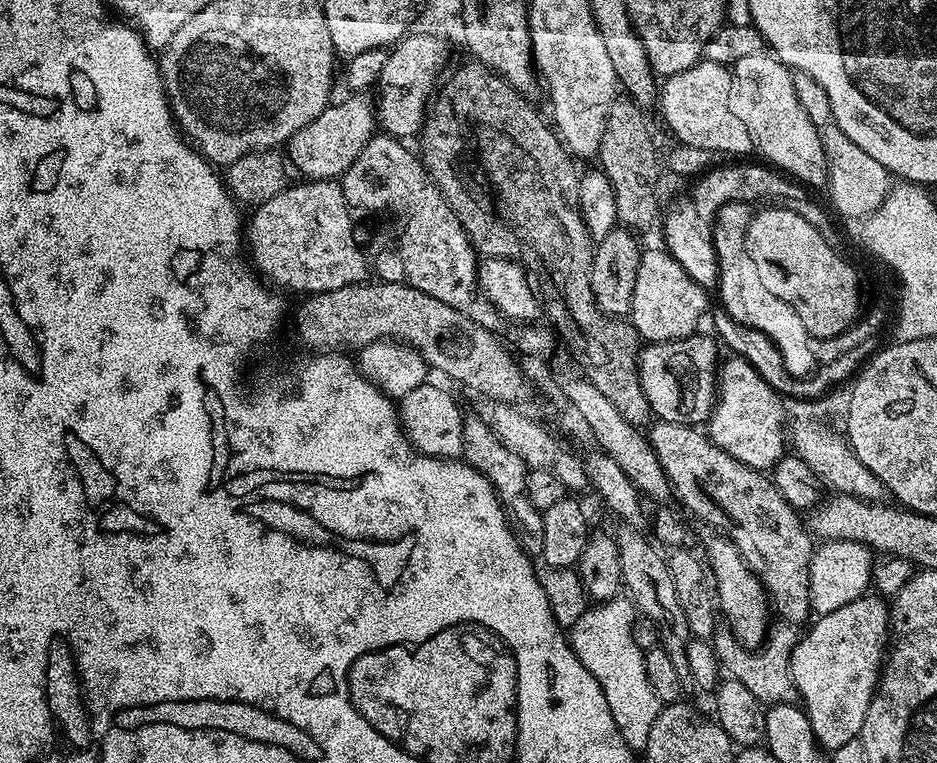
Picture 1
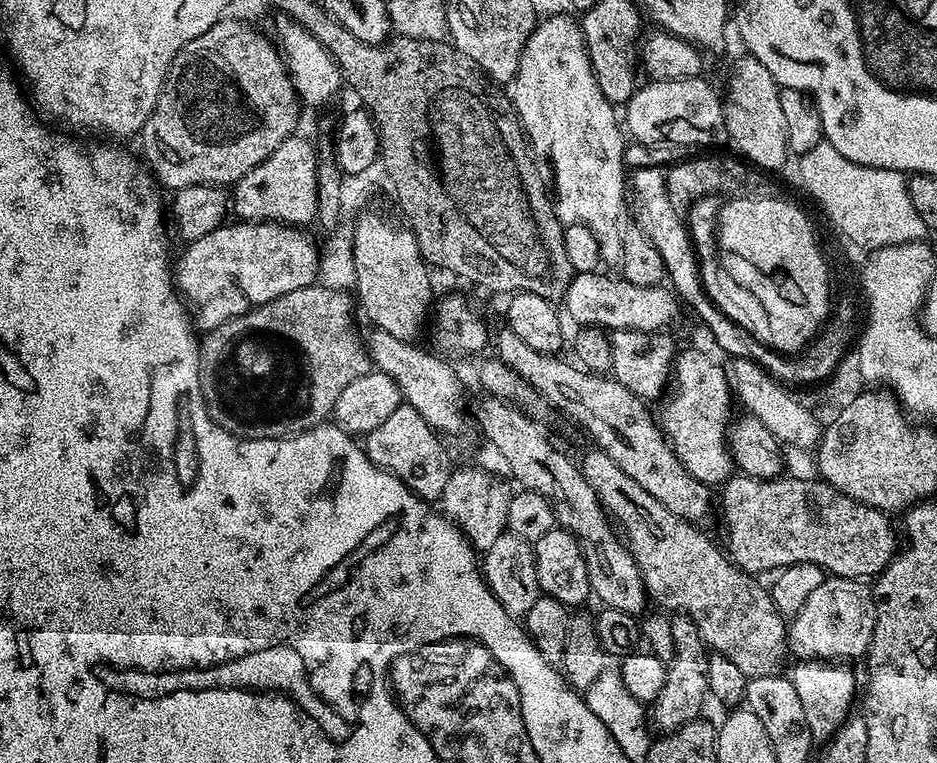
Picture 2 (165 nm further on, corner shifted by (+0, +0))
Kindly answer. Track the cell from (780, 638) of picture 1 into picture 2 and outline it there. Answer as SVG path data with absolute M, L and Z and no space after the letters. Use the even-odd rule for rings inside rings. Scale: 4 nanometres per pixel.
M591 450L579 461L580 472L594 486L604 511L614 521L615 527L622 530L622 539L628 545L630 554L642 574L644 589L648 591L648 599L653 605L672 614L689 616L698 626L698 634L702 634L705 645L712 652L721 652L742 674L749 678L775 676L784 664L784 655L789 655L788 624L785 617L774 606L772 593L767 587L759 584L755 575L743 572L738 565L732 563L721 547L715 544L704 532L699 532L697 525L691 520L683 520L678 514L670 514L658 498L646 494L626 470L622 470L611 458L599 450Z

